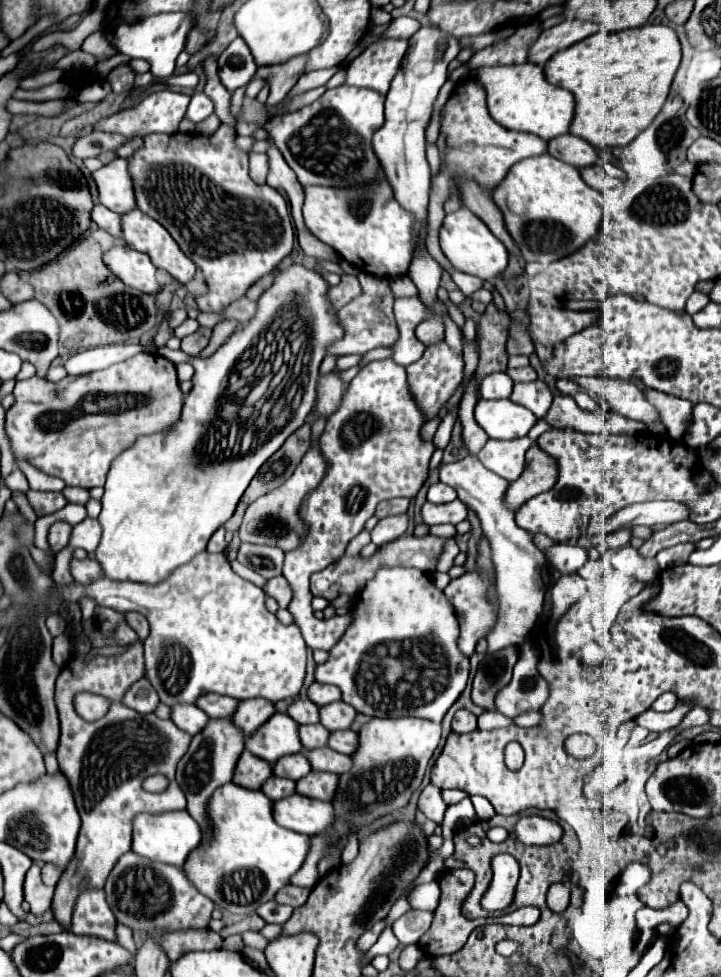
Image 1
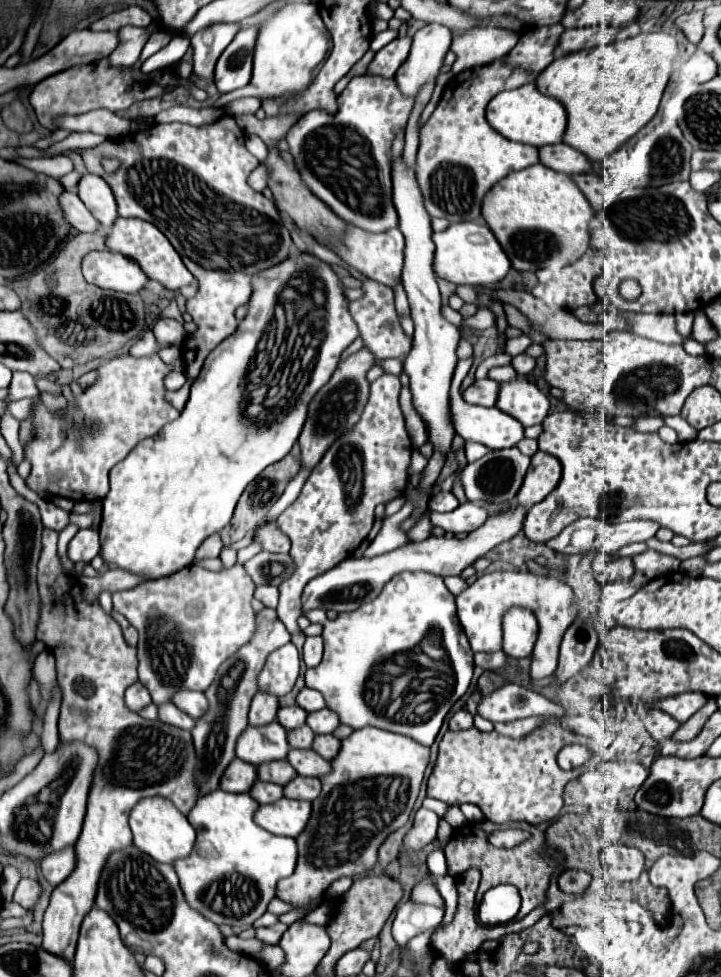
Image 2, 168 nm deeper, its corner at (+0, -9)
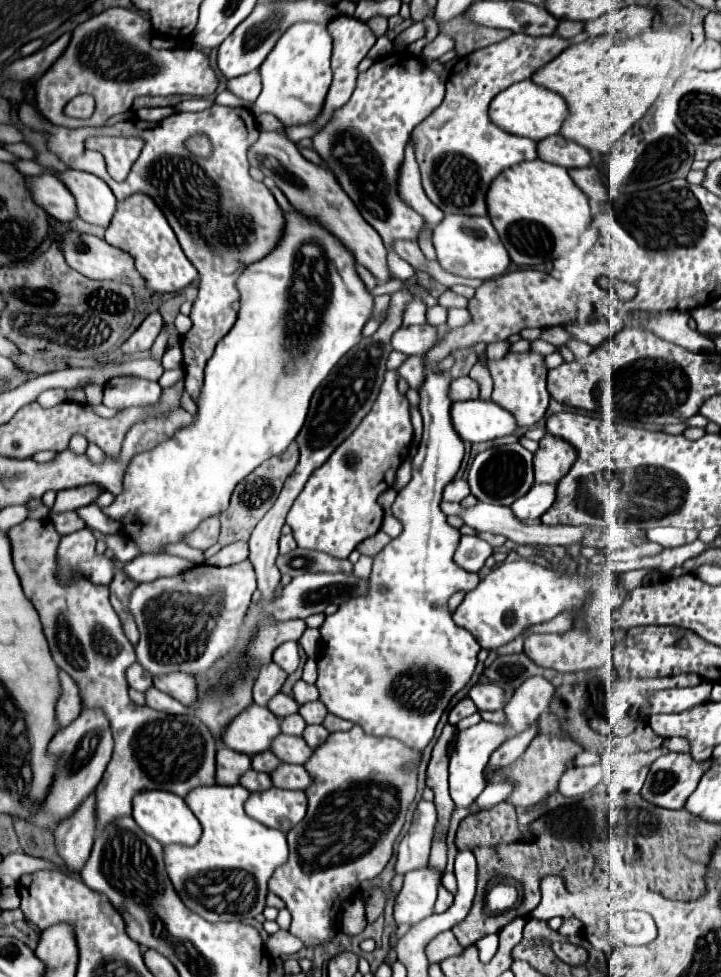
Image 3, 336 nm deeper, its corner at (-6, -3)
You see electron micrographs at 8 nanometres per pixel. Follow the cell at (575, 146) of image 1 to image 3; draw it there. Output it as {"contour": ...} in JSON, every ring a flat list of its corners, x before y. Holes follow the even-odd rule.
{"contour":[[548,136,538,142,538,158,564,168,584,168,590,166,590,154,584,146,566,140,564,136]]}

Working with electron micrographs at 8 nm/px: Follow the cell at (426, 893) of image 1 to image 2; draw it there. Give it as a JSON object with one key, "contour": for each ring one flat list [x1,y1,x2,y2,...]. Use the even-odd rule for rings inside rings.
{"contour":[[428,878,420,880,420,882,412,888,412,900,414,900,414,902,422,902,422,904,432,904,432,906,444,908,444,900,442,900,440,892,436,890,434,884,428,882]]}

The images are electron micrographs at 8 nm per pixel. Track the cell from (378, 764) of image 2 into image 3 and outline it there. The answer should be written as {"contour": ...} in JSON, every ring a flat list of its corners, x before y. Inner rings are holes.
{"contour":[[354,726,348,732,334,732,328,738,328,744,314,750,312,760,304,766,314,782,306,790,308,812,304,820,288,832,288,864,276,868,268,888,286,902,286,908,292,914,290,934,300,938,306,950,316,950,336,938,336,914,342,900,350,898,366,880,376,878,392,858,392,844,400,834,408,806,416,796,420,760,422,752,412,750,402,740,370,736,360,726]]}

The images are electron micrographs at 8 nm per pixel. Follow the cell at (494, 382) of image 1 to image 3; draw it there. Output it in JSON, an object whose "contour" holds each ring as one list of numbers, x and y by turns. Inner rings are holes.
{"contour":[[470,376,452,380,452,400,474,400,480,398,480,386]]}

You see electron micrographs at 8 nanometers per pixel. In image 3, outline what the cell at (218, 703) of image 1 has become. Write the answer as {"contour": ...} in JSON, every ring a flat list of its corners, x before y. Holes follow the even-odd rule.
{"contour":[[174,672,172,676,158,676,154,678,154,686,170,696,174,696,178,702,184,706,194,706,196,700,200,698,200,686,194,680,194,676,188,674,178,674]]}

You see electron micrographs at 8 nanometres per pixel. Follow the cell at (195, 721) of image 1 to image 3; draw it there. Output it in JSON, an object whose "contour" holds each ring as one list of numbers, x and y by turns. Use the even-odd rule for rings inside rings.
{"contour":[[150,688,146,692,146,704,154,710,166,712,166,714,188,714,190,708,186,708,184,704,180,704,176,698,160,692,158,688]]}

